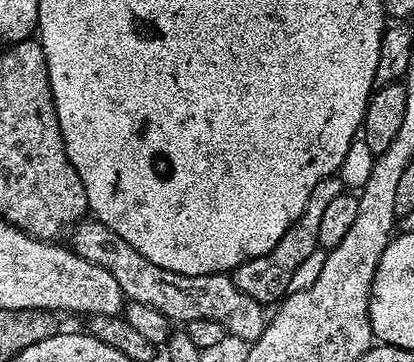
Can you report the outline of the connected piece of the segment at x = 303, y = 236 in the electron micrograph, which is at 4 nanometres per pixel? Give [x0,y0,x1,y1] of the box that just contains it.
[230,175,345,306]

